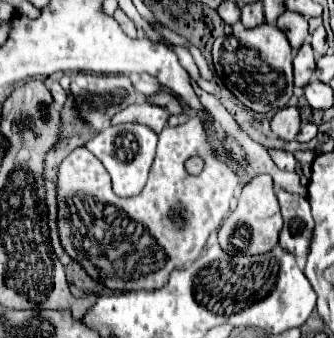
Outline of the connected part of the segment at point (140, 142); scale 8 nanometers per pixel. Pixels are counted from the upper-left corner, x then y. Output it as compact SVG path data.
M131 122L131 124L117 124L117 126L105 128L97 136L93 136L85 144L85 148L89 152L93 152L103 162L107 172L111 174L113 192L117 196L127 198L127 196L139 194L143 190L143 186L147 182L149 168L151 168L153 158L155 158L155 144L157 144L157 134L151 128L137 124L137 122Z

